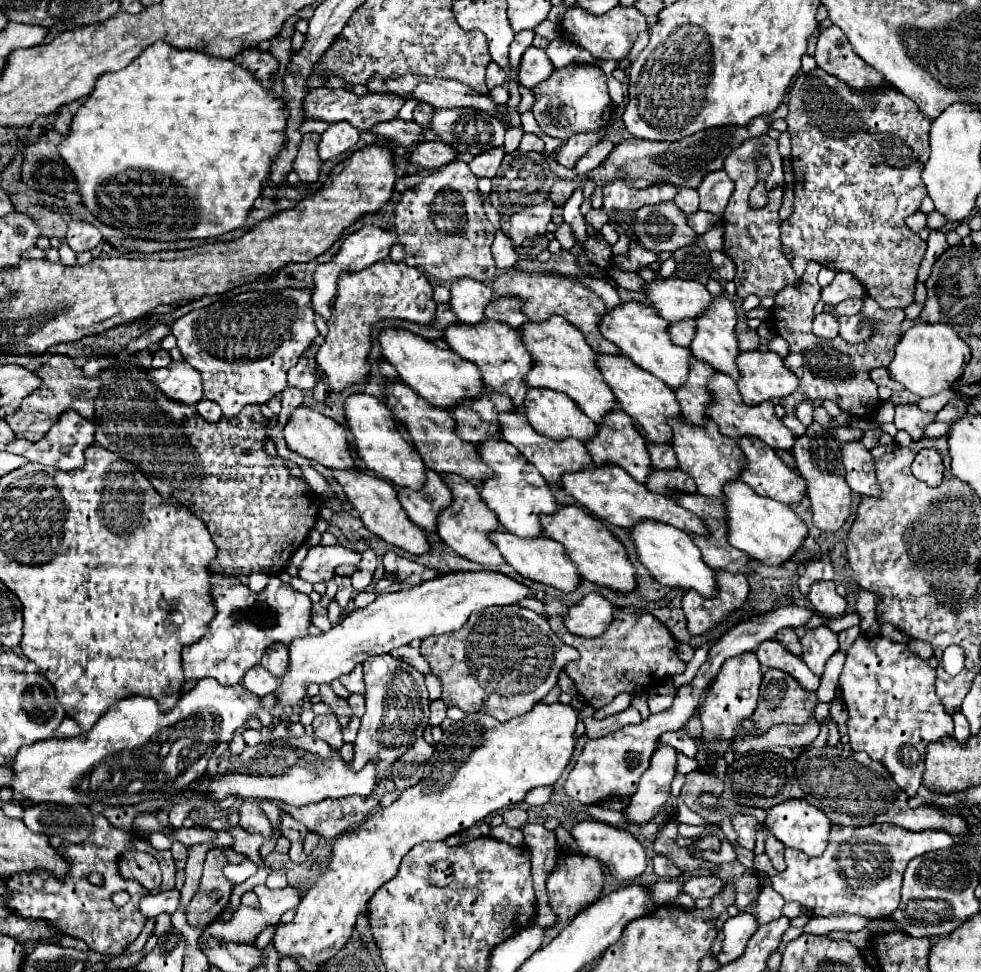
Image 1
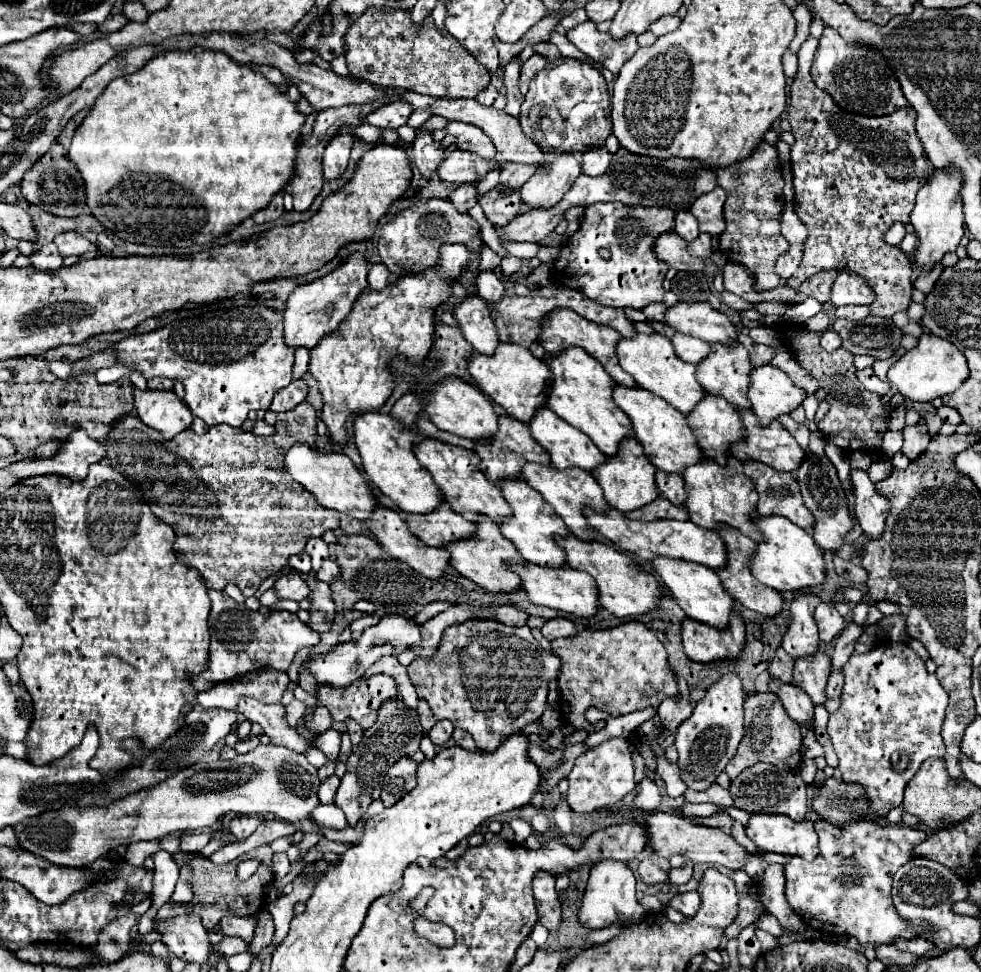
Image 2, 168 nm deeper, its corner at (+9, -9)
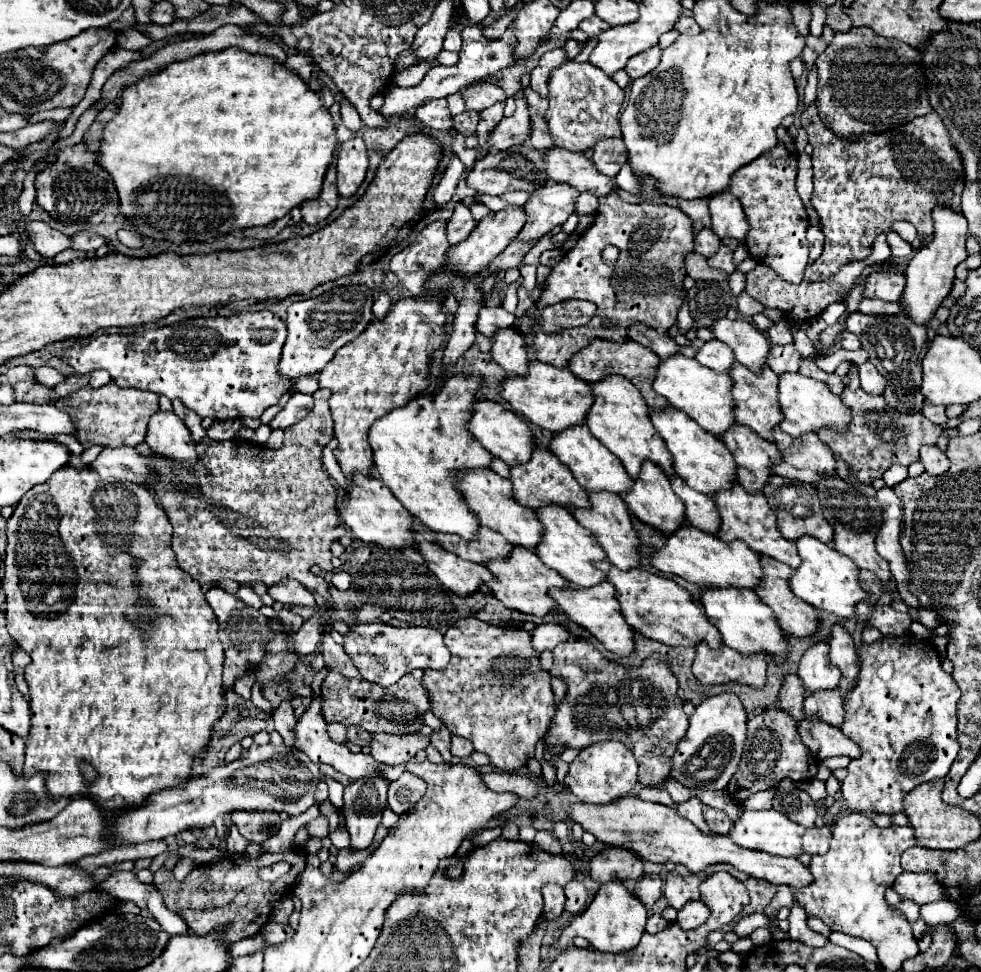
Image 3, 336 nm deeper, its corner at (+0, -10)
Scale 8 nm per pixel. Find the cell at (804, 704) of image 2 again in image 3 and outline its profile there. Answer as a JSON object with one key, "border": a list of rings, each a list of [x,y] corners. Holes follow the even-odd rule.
{"border":[[[802,720],[798,734],[820,762],[832,756],[848,756],[850,760],[860,758],[860,746],[856,742],[820,720]]]}

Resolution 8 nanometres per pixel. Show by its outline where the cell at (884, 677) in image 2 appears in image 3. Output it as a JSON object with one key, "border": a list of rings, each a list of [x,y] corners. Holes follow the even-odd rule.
{"border":[[[910,632],[902,636],[882,636],[872,644],[860,642],[858,654],[862,658],[862,670],[844,704],[846,720],[840,730],[844,736],[860,744],[862,756],[848,764],[842,796],[848,808],[856,812],[896,814],[902,812],[902,800],[912,788],[944,778],[956,760],[960,750],[956,740],[956,704],[960,700],[960,688],[954,678],[942,670],[940,658],[930,640],[920,640]]]}

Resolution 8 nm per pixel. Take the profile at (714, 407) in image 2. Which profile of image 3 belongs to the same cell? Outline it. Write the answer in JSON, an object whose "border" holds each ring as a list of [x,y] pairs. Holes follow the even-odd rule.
{"border":[[[734,424],[722,442],[732,452],[738,464],[738,482],[746,492],[762,492],[768,476],[772,476],[772,464],[780,462],[780,450],[776,444],[762,440],[756,432],[742,424]]]}

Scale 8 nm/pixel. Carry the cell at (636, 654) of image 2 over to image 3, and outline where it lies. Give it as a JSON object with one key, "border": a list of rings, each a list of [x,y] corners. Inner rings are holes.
{"border":[[[590,640],[562,642],[552,650],[552,654],[554,654],[554,664],[550,668],[550,674],[564,680],[566,696],[558,704],[544,740],[544,746],[550,750],[550,754],[560,754],[564,748],[580,750],[580,748],[586,748],[588,744],[602,742],[602,740],[620,740],[634,752],[638,760],[638,766],[640,766],[638,782],[644,786],[662,784],[662,780],[668,776],[668,770],[670,770],[670,758],[688,728],[688,716],[682,710],[684,702],[676,694],[678,680],[668,670],[666,662],[658,654],[654,654],[640,668],[624,668],[620,664],[608,662],[592,646]]]}

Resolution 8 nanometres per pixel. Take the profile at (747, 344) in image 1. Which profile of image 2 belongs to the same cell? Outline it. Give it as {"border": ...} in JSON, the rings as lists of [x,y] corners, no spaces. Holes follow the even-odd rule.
{"border":[[[753,343],[751,349],[749,349],[749,355],[751,355],[751,365],[755,365],[755,367],[767,365],[773,359],[773,355],[775,355],[775,347]]]}

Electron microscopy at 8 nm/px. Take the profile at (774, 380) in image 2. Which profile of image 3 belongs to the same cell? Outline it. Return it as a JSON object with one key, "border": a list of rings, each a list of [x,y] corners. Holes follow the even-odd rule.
{"border":[[[798,372],[780,374],[778,392],[780,392],[780,406],[784,412],[784,420],[782,420],[780,428],[784,432],[788,432],[792,438],[808,434],[808,432],[818,432],[828,426],[834,432],[846,432],[846,428],[850,424],[850,408],[842,402],[840,396],[834,396],[824,382],[812,380]]]}

